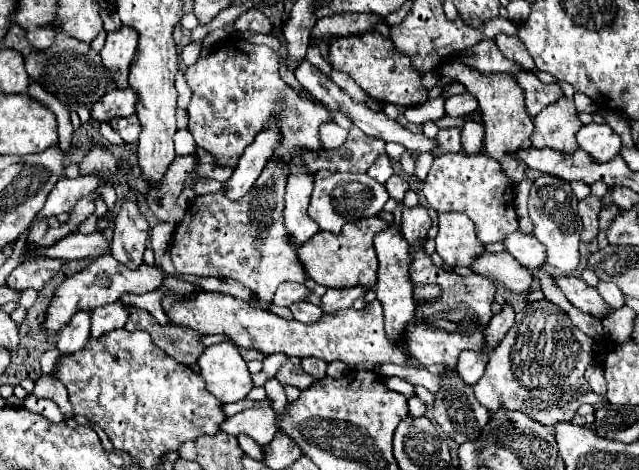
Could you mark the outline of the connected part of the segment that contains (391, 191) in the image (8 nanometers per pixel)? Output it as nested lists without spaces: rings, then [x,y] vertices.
[[[392,175],[392,177],[386,181],[386,189],[388,189],[388,195],[390,195],[392,199],[396,199],[398,203],[402,203],[406,191],[410,191],[410,185],[408,185],[408,181],[406,181],[404,177]]]

